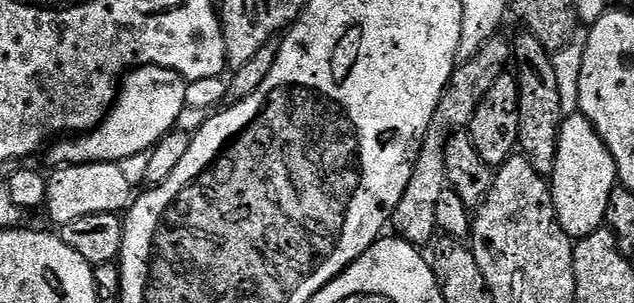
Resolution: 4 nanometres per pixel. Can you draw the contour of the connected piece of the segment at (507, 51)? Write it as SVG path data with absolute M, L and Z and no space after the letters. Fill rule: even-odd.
M502 36L493 37L481 48L473 59L460 63L449 78L449 86L443 92L439 104L435 108L435 116L425 133L421 145L421 155L413 164L413 175L407 184L407 192L403 192L403 200L395 208L391 219L396 233L406 242L414 246L424 247L424 242L432 243L438 233L435 212L439 205L439 196L447 189L447 164L445 163L445 145L454 130L468 127L473 121L475 112L483 100L483 96L506 73L511 62L511 42Z

